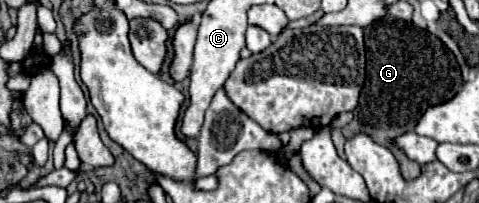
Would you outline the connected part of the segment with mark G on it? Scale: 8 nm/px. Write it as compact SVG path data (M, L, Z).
M380 18L364 28L366 40L366 82L360 94L360 104L354 110L354 118L344 126L344 138L352 138L362 128L370 128L372 140L392 150L400 164L400 172L406 180L414 180L420 174L420 164L404 156L402 150L392 146L392 138L400 132L414 128L416 118L432 104L450 100L462 86L460 68L452 52L430 32L394 18Z

